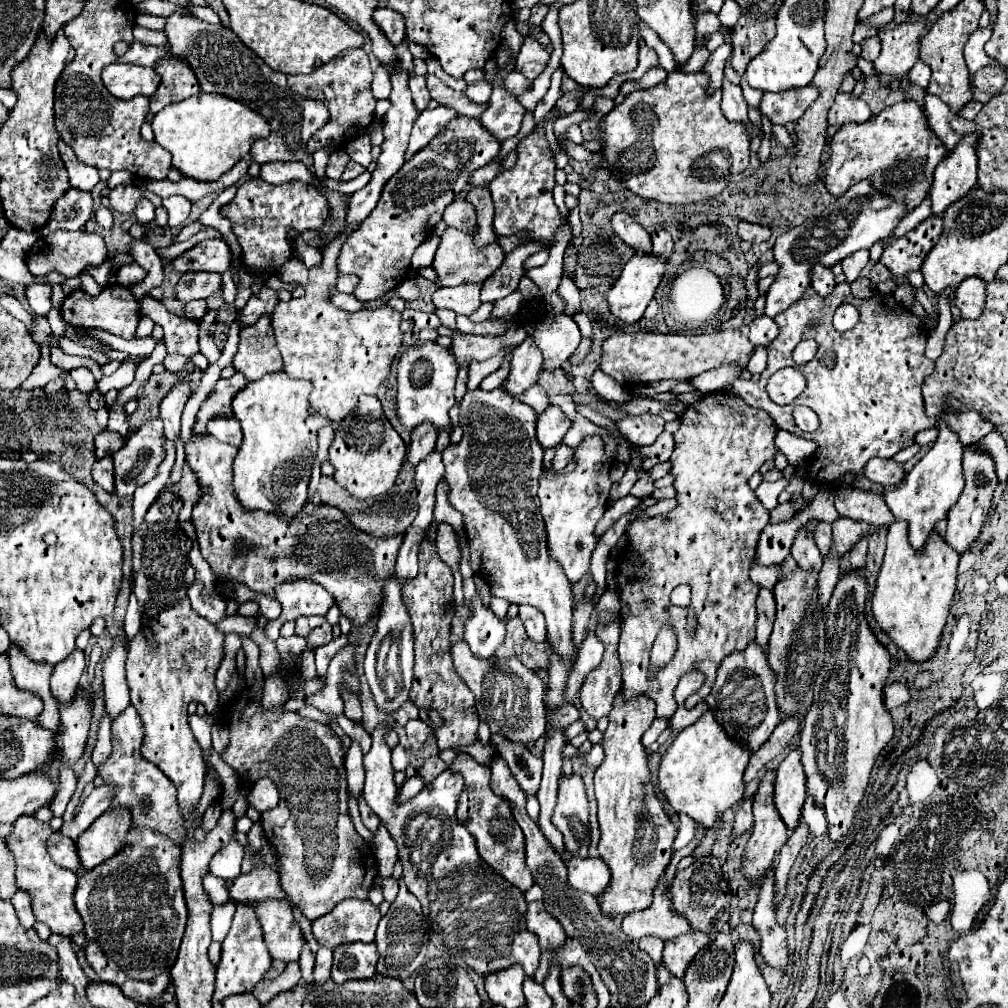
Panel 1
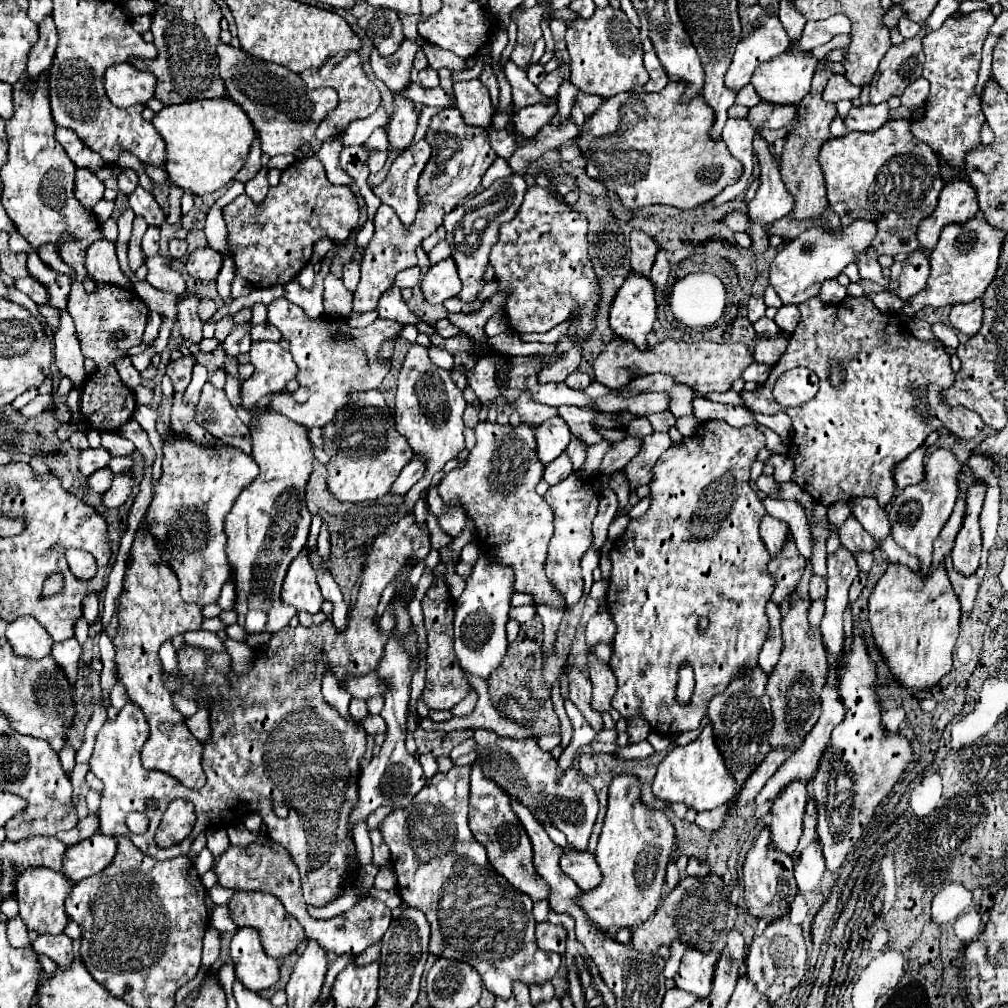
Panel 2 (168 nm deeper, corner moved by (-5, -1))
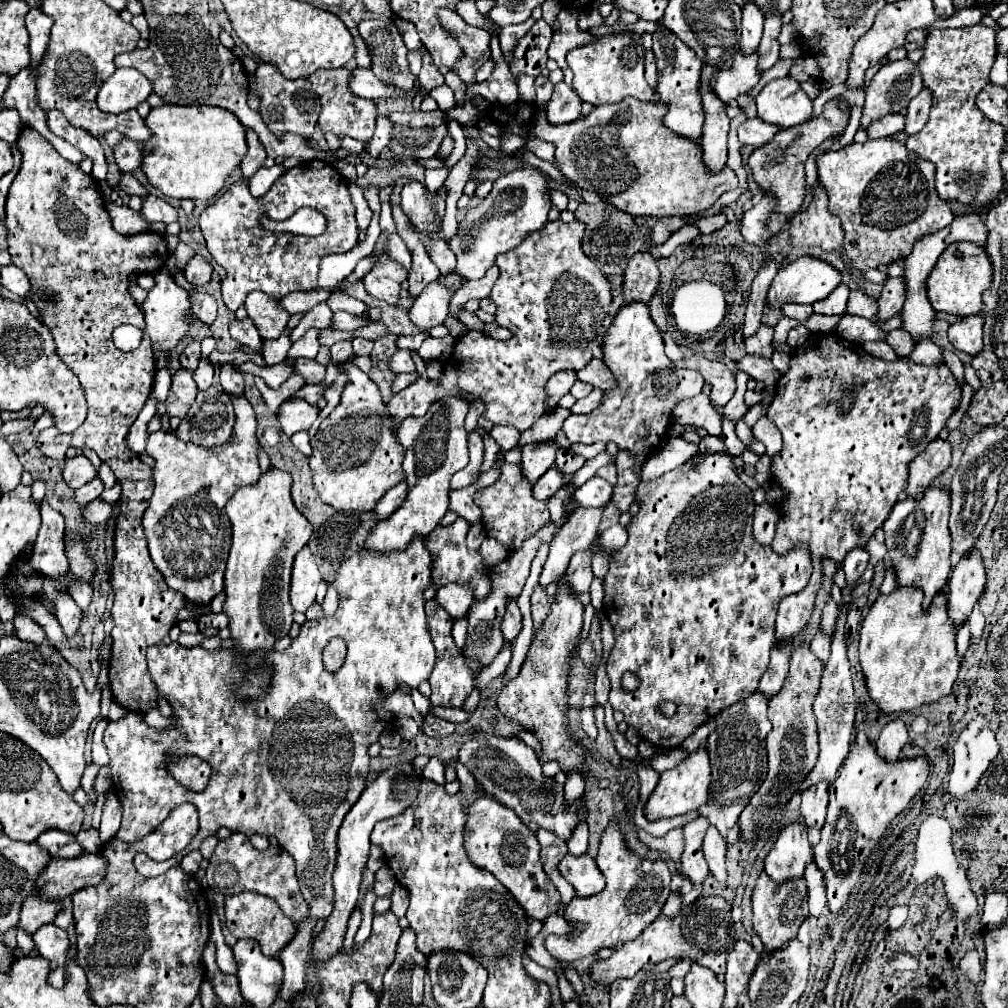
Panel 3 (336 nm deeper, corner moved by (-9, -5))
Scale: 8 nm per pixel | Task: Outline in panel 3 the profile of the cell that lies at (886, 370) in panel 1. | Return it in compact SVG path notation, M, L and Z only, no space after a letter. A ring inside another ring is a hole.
M833 333L813 335L791 353L791 369L779 377L773 401L767 409L767 417L783 433L783 451L773 461L773 479L787 491L775 505L779 523L771 549L777 555L785 555L799 543L807 545L813 561L813 575L803 591L785 597L779 603L777 641L789 641L789 637L795 637L807 625L821 585L821 559L831 557L841 563L853 547L861 547L873 531L883 525L897 503L899 493L907 485L909 463L937 439L959 401L959 383L945 363L925 367L913 363L909 357L885 361Z

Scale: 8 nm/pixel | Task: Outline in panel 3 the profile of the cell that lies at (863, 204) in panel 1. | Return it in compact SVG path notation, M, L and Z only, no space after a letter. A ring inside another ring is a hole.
M803 255L795 261L791 261L789 265L781 267L779 273L775 275L771 287L769 287L769 295L767 301L773 307L781 307L783 303L799 303L799 305L813 305L821 299L825 299L837 285L841 283L841 271L837 271L831 263L811 257L811 255Z

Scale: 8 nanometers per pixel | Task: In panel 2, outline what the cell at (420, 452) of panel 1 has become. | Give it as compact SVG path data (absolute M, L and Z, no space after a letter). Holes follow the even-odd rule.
M413 459L409 465L405 465L405 469L397 477L397 481L393 483L393 489L389 493L393 493L393 495L405 495L411 489L411 485L423 477L423 471L425 471L423 461Z

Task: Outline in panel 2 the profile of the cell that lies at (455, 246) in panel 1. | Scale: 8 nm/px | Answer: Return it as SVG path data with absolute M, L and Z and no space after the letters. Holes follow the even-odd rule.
M451 257L433 265L421 281L423 297L431 305L439 305L449 297L455 297L459 293L457 289L461 289L461 281L457 277L457 267Z

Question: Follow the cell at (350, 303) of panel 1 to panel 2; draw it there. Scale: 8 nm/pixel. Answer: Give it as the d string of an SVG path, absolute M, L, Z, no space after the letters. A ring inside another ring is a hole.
M327 275L325 279L325 293L323 293L323 305L325 305L325 315L329 317L345 317L351 313L353 307L353 293L347 291L341 279Z

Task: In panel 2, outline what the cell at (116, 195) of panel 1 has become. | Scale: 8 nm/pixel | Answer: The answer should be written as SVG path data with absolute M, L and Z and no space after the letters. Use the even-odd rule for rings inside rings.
M123 169L117 179L119 179L119 189L121 189L125 195L129 195L129 193L139 185L137 173L135 173L133 169Z

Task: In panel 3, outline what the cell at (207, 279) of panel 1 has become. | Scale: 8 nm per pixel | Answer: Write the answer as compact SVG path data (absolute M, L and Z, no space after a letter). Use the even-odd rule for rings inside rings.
M197 339L189 341L179 359L181 359L181 365L183 365L185 369L195 371L197 365L201 363L201 341L197 341Z

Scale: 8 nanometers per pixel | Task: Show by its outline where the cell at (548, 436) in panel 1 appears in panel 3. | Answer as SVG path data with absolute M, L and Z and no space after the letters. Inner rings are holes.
M555 439L543 441L543 443L525 445L525 447L523 447L523 459L521 459L525 477L527 477L531 483L535 483L547 469L553 467L559 449L561 449L561 447L557 445Z

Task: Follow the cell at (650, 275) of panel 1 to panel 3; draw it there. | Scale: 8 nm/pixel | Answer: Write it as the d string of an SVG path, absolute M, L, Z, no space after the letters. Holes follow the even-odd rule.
M631 301L619 309L603 339L603 359L617 379L617 389L605 391L605 399L595 411L579 417L569 415L563 431L573 443L615 441L619 449L651 455L667 437L673 405L681 399L695 397L705 381L697 371L671 369L673 365L663 351L661 331L651 319L649 305L643 301Z

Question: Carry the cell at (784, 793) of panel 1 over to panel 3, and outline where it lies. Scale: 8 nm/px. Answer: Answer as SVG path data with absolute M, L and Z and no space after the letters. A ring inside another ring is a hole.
M801 821L789 823L773 843L765 857L765 873L773 881L783 883L791 877L801 877L805 865L813 861L813 849Z

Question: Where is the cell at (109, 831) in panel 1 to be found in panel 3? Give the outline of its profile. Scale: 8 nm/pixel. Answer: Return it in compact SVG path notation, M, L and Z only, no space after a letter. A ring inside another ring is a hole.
M83 853L73 859L51 859L45 873L41 873L37 887L47 899L59 901L87 885L101 883L105 871L107 859L101 853Z

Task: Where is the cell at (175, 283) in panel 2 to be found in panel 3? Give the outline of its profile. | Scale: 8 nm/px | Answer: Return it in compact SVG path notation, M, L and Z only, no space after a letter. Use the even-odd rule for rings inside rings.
M165 267L153 271L153 279L155 279L155 285L153 285L153 289L149 289L149 295L147 295L145 303L141 305L141 309L145 313L145 323L147 323L145 333L151 337L151 343L153 343L155 369L163 369L167 365L167 351L173 351L175 345L179 343L179 339L183 339L189 331L185 317L189 313L191 303L189 303L187 291L173 281L173 277L169 275L169 271Z

